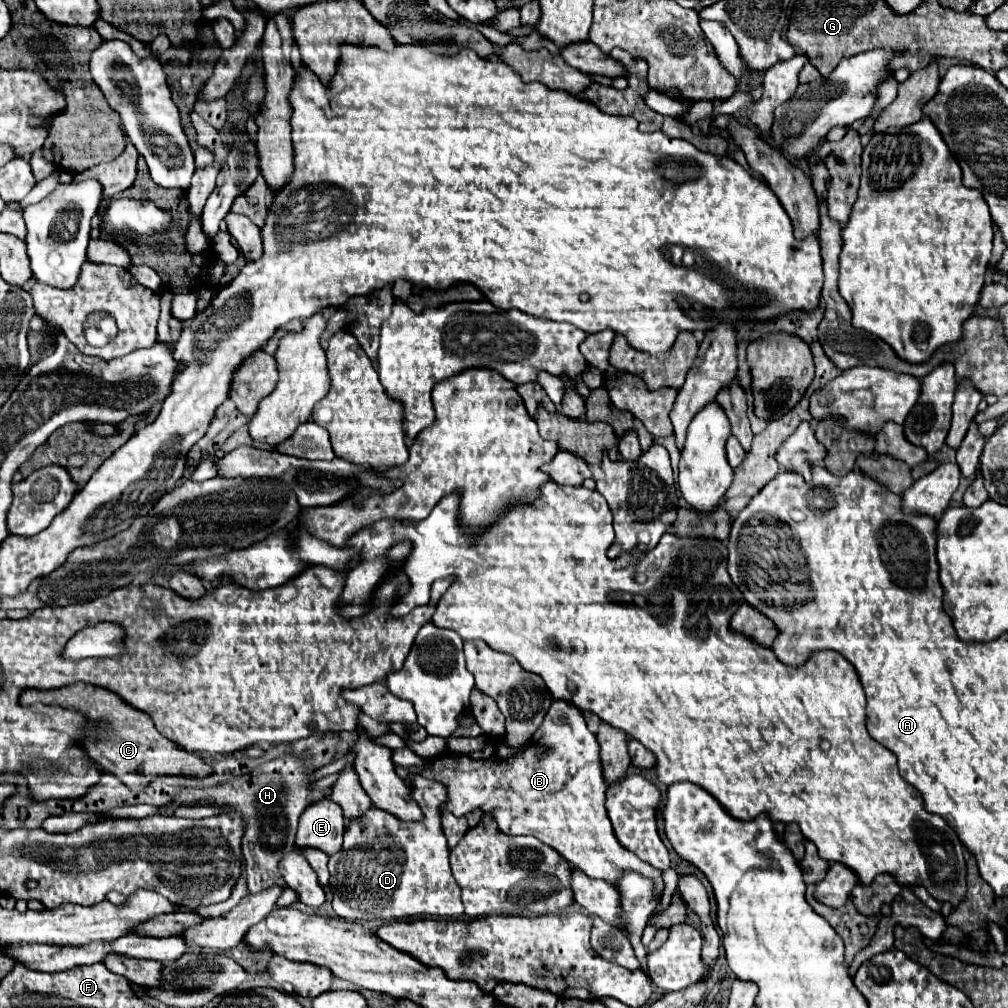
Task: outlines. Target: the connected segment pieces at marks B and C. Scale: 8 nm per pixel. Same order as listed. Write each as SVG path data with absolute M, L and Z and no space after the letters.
M554 701L542 721L542 725L536 729L532 739L524 743L522 747L508 747L504 737L486 737L486 745L480 751L472 753L452 753L444 751L432 759L432 765L426 769L412 767L404 769L396 765L398 775L408 783L412 775L424 775L428 779L434 779L446 787L446 803L442 803L444 811L454 813L456 817L464 817L466 813L480 809L482 815L490 815L496 821L498 831L504 835L532 835L540 839L542 843L550 845L554 851L558 851L572 867L578 867L584 871L590 879L606 879L610 885L618 885L618 879L624 875L624 871L632 869L638 871L650 879L654 879L658 889L664 889L662 883L662 871L654 869L652 865L640 861L634 853L628 853L616 839L612 823L606 815L604 799L606 799L606 781L602 777L602 763L600 763L600 745L596 737L588 731L584 715L580 709L566 701Z
M76 683L76 685L68 685L62 689L54 689L54 691L26 691L20 697L20 703L24 705L32 705L36 701L42 701L44 705L60 705L64 709L76 709L84 715L88 715L92 721L104 721L106 729L100 733L98 739L98 753L90 753L90 757L96 761L96 765L100 765L104 771L124 779L124 775L150 775L150 777L158 777L158 775L192 775L192 777L206 777L212 775L214 769L210 767L210 763L204 763L198 755L194 753L186 753L178 747L174 747L174 743L170 743L170 739L164 739L164 735L160 735L154 727L154 723L148 719L146 713L132 709L130 705L126 705L122 699L118 699L118 695L106 691L106 689L98 689L86 683Z

